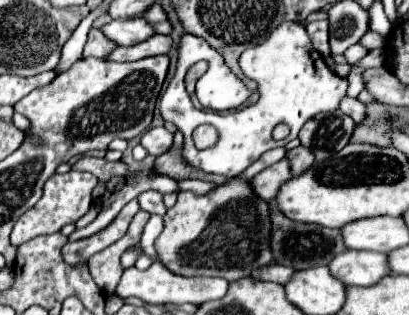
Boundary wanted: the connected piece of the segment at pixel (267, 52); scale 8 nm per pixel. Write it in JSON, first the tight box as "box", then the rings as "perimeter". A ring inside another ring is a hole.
{"box":[160,22,348,178],"perimeter":[[[282,22],[276,30],[270,31],[266,40],[246,48],[240,54],[242,72],[246,76],[258,76],[258,90],[260,90],[258,113],[243,113],[243,109],[238,109],[227,114],[226,123],[226,116],[220,116],[220,112],[194,108],[184,88],[184,74],[188,72],[188,68],[200,60],[217,62],[218,51],[212,48],[206,40],[194,34],[184,34],[176,48],[178,48],[176,74],[160,98],[160,114],[164,120],[172,122],[184,134],[182,160],[202,172],[222,174],[226,178],[238,176],[252,162],[256,162],[266,150],[276,148],[276,146],[286,146],[290,140],[294,140],[300,128],[306,124],[306,120],[310,120],[312,116],[320,112],[336,110],[340,106],[340,100],[346,96],[348,80],[336,76],[324,64],[324,58],[320,56],[320,52],[312,48],[306,28],[298,22]],[[280,122],[286,122],[290,126],[290,136],[282,142],[276,142],[272,138],[272,128]],[[200,124],[212,124],[220,134],[218,142],[206,150],[198,150],[192,142],[192,132]]]}

